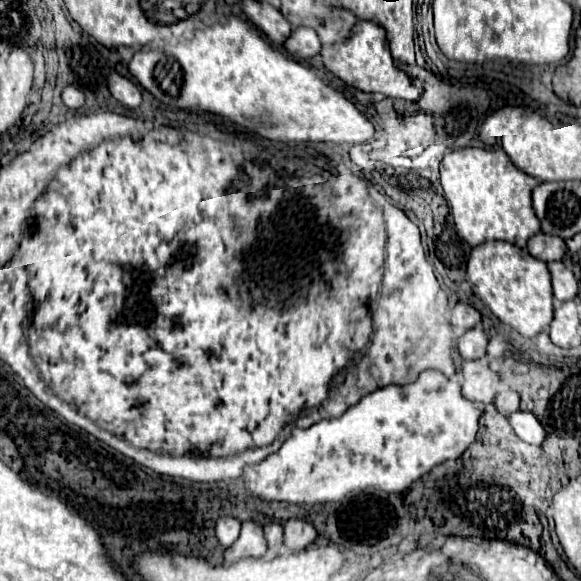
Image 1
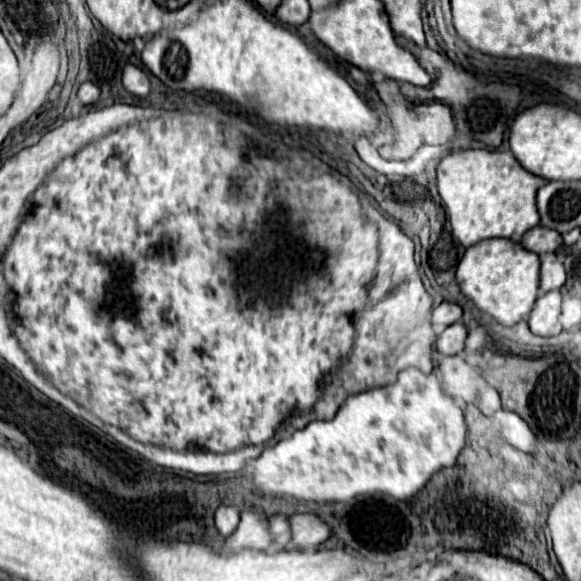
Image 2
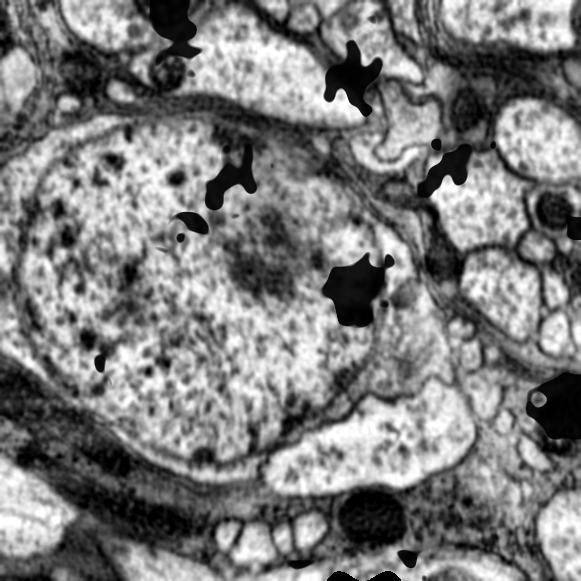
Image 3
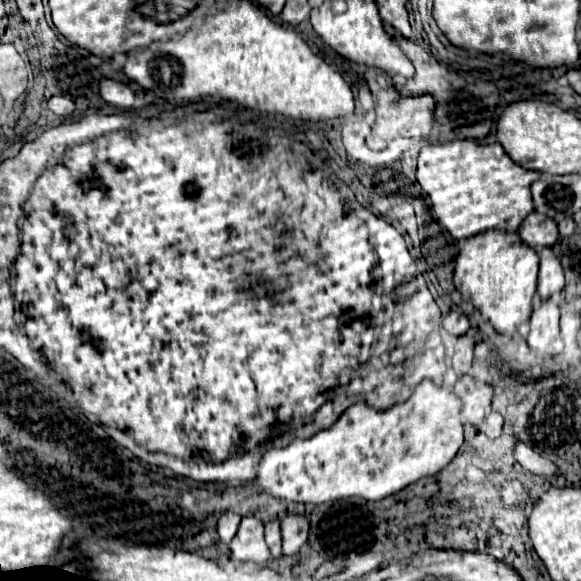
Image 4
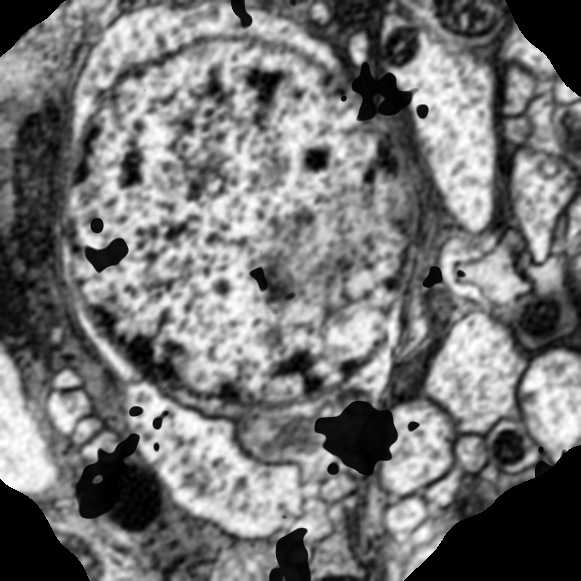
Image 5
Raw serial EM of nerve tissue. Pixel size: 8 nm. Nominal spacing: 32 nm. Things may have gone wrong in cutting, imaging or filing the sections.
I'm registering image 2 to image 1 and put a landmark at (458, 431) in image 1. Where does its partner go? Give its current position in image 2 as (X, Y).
(446, 434)

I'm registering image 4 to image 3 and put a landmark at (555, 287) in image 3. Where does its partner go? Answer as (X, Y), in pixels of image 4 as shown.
(551, 273)

